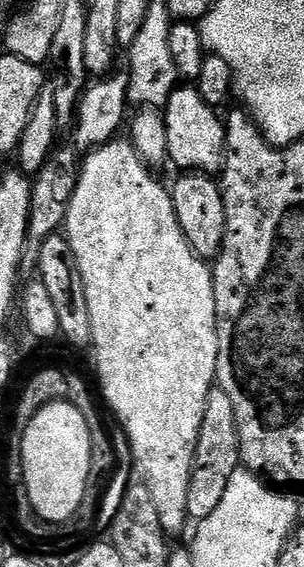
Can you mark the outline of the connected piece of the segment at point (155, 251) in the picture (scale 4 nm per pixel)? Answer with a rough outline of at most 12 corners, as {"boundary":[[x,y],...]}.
{"boundary":[[133,142],[64,233],[102,394],[167,535],[218,377],[211,267]]}

